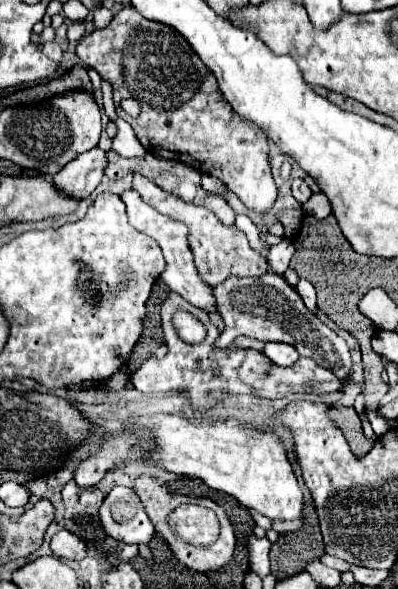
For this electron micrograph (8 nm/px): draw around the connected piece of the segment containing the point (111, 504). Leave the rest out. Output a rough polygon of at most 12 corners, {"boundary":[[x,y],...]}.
{"boundary":[[114,486],[100,506],[102,532],[150,542],[154,526],[136,492]]}

